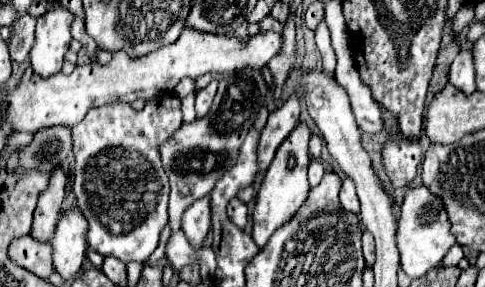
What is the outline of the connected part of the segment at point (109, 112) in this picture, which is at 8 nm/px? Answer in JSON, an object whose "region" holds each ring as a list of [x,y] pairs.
{"region":[[[163,92],[147,100],[139,112],[125,102],[91,108],[87,116],[71,128],[75,154],[73,190],[77,206],[89,222],[89,248],[101,256],[115,256],[121,262],[145,262],[157,248],[161,230],[167,226],[169,198],[159,146],[179,130],[181,122],[181,102],[177,94]]]}

